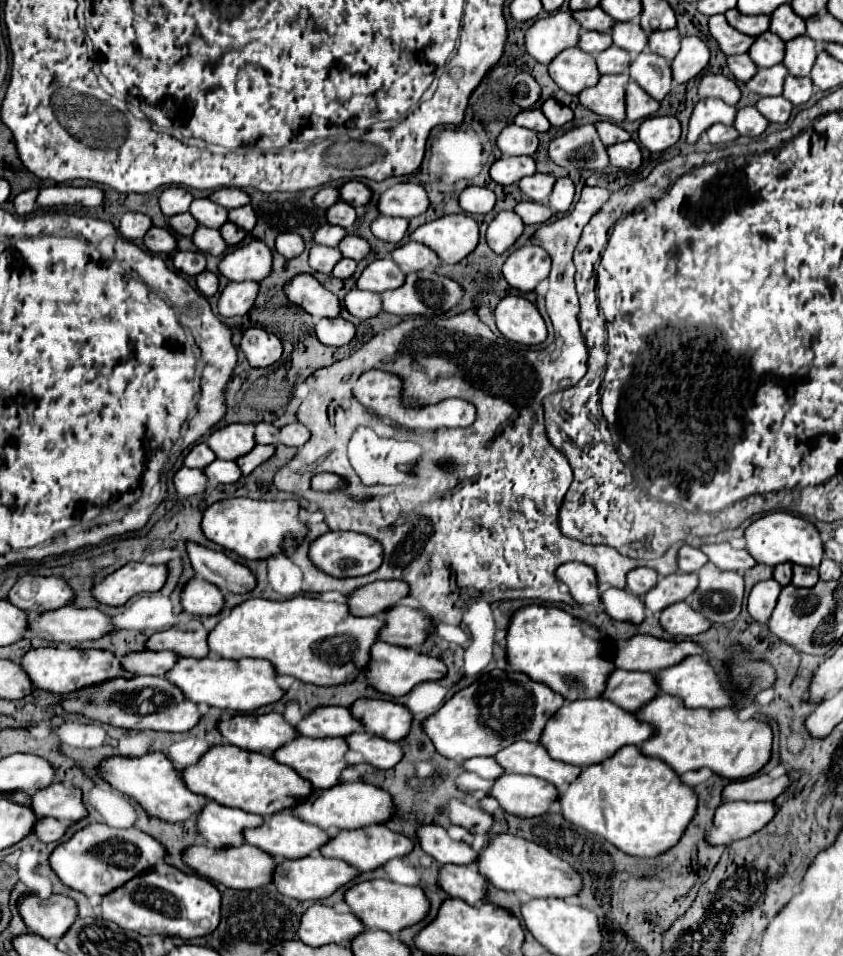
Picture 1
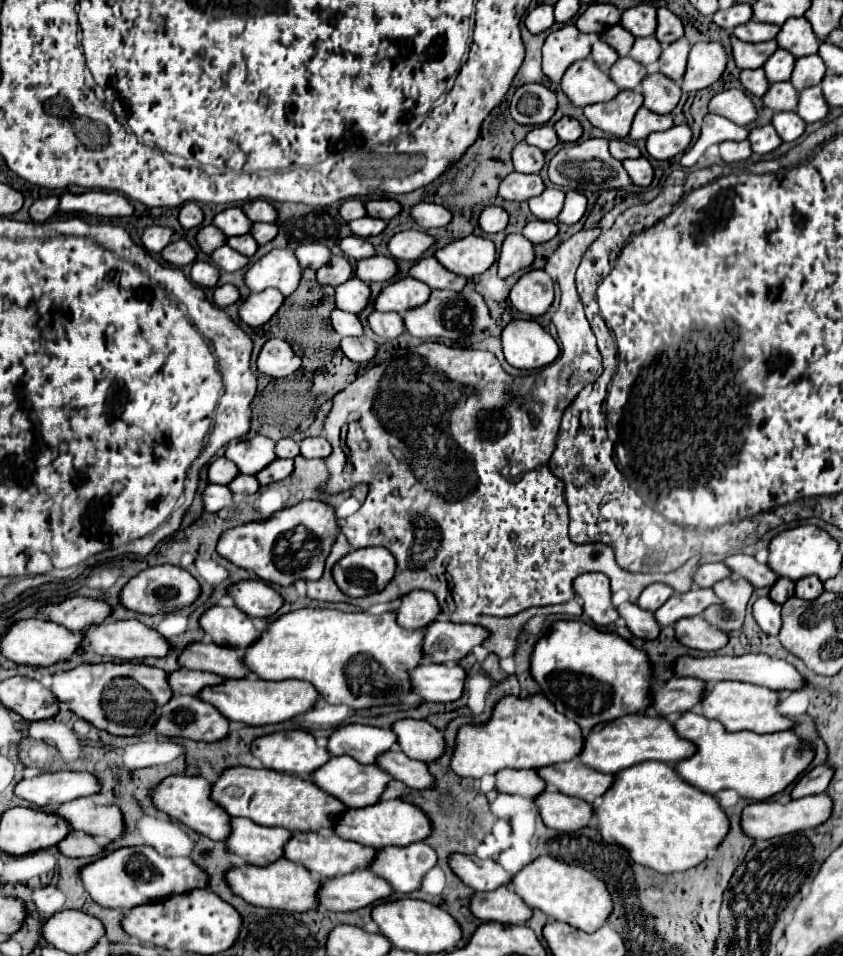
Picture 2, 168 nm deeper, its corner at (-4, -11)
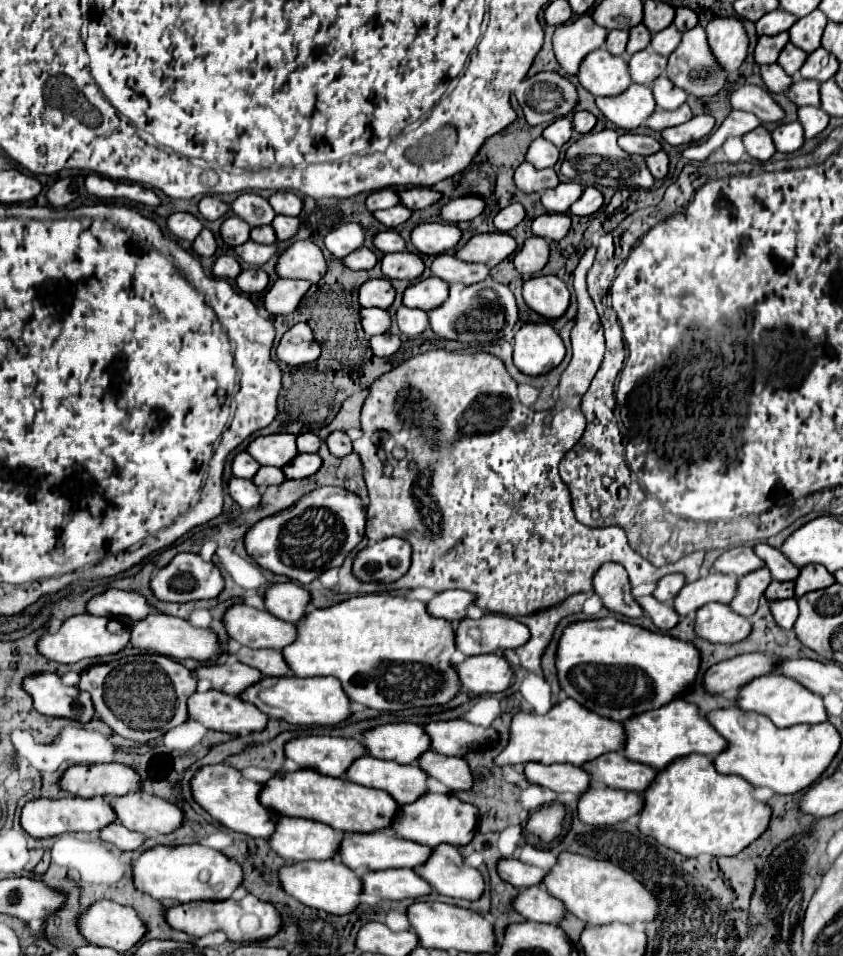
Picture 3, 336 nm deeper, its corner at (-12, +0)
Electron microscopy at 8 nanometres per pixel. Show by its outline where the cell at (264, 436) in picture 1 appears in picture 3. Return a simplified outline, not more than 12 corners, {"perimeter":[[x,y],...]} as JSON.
{"perimeter":[[312,432],[296,438],[298,452],[318,452],[322,440]]}

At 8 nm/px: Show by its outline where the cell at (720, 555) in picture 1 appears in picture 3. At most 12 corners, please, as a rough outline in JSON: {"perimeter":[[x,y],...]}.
{"perimeter":[[758,542],[754,552],[774,580],[796,580],[800,570],[778,548]]}

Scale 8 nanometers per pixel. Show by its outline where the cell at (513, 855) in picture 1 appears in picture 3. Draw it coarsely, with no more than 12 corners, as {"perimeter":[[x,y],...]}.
{"perimeter":[[558,854],[542,886],[592,926],[648,922],[656,896],[608,860]]}

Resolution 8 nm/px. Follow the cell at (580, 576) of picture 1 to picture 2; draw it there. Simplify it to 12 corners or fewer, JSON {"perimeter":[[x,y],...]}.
{"perimeter":[[586,573],[574,581],[584,613],[600,627],[618,621],[610,579]]}

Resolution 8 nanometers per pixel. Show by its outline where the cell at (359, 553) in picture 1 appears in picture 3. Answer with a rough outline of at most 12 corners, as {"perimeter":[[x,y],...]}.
{"perimeter":[[386,538],[352,560],[360,582],[394,582],[410,568],[410,544]]}

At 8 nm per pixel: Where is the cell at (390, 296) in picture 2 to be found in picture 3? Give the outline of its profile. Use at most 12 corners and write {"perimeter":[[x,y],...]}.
{"perimeter":[[436,276],[404,290],[402,304],[432,310],[446,300],[448,284]]}

